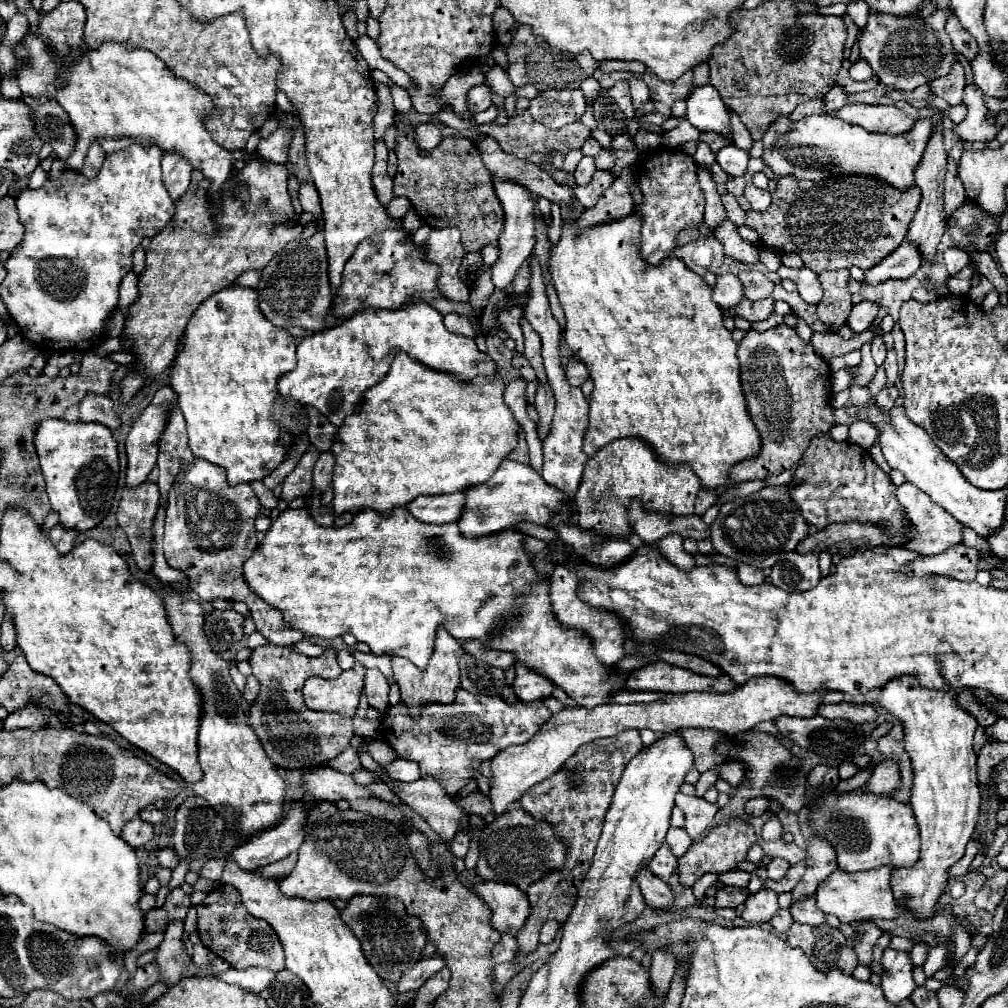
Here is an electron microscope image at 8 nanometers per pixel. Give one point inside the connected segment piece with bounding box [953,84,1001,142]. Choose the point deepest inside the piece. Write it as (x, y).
(976, 127)

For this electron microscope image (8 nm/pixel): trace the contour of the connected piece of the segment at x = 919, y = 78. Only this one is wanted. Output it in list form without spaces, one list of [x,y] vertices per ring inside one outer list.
[[[937,10],[927,18],[871,12],[867,26],[861,30],[859,56],[873,68],[879,82],[889,88],[915,90],[931,84],[935,78],[947,76],[957,62],[957,50],[945,32],[947,18],[947,10]]]

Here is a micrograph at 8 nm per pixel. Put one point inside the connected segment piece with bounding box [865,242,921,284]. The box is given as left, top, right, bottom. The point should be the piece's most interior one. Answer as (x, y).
(904, 262)

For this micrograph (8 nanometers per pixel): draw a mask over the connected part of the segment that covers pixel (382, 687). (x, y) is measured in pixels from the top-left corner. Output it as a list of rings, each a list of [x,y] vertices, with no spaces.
[[[367,670],[367,676],[365,676],[365,696],[369,700],[369,706],[383,714],[387,710],[387,706],[389,706],[387,694],[389,694],[387,678],[379,670]]]

